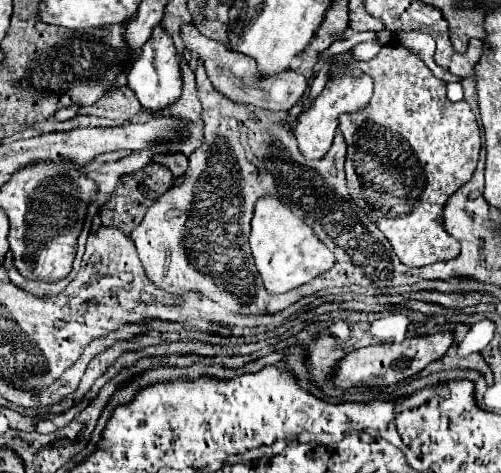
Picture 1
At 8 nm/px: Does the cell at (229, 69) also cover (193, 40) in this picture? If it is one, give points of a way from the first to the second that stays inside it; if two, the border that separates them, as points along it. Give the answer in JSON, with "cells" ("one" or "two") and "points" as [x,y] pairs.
{"cells":"one","points":[[211,53]]}

